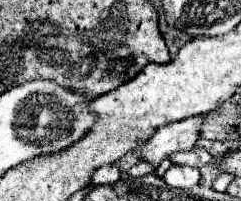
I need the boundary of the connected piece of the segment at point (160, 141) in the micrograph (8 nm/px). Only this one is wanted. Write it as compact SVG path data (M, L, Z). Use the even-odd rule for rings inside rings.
M189 117L187 121L179 121L175 125L165 125L163 129L157 129L151 141L139 145L141 161L147 161L153 167L157 167L165 155L193 149L201 133L201 123L203 117Z

